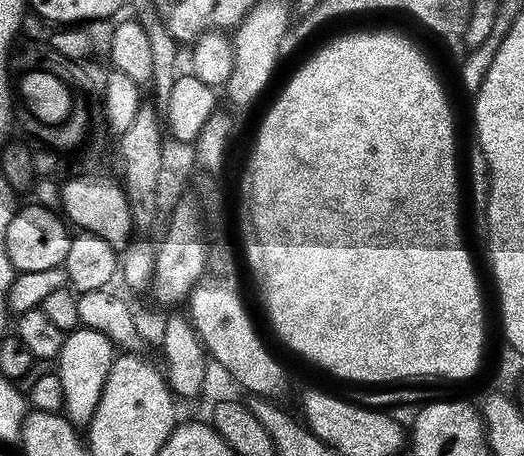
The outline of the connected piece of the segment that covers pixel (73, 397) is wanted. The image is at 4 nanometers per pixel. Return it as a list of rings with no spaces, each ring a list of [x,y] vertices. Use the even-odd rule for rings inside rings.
[[[78,327],[66,333],[63,347],[55,358],[55,371],[61,384],[63,413],[69,418],[70,424],[76,427],[88,426],[99,407],[107,375],[111,375],[114,356],[113,341],[107,335],[103,335],[103,331]]]

